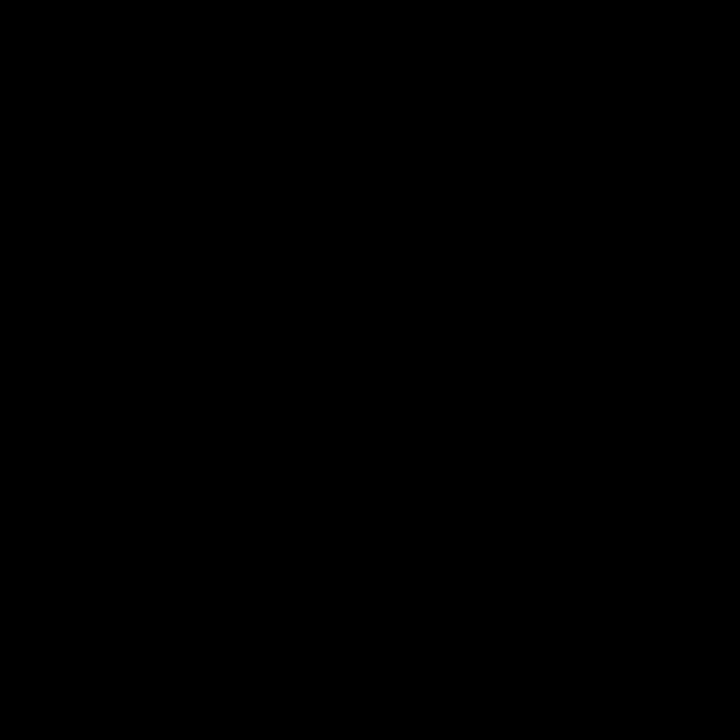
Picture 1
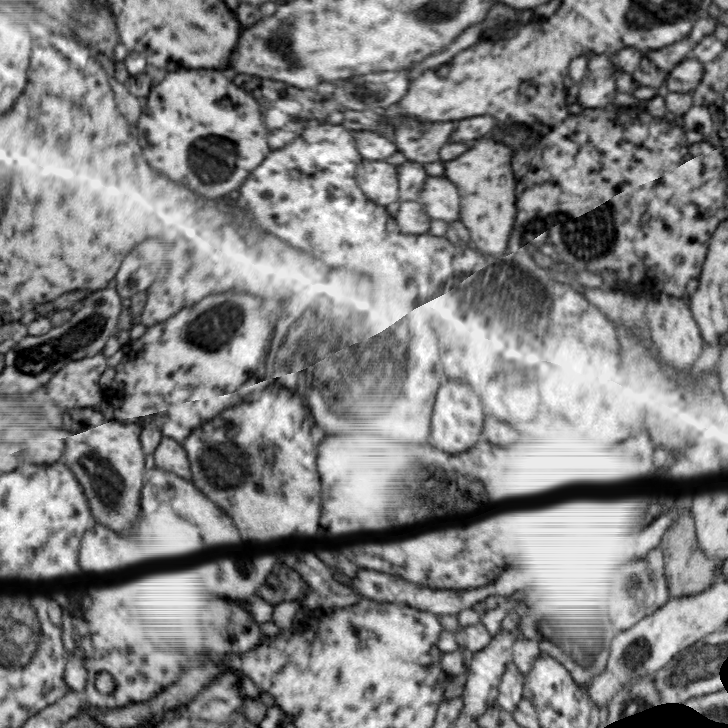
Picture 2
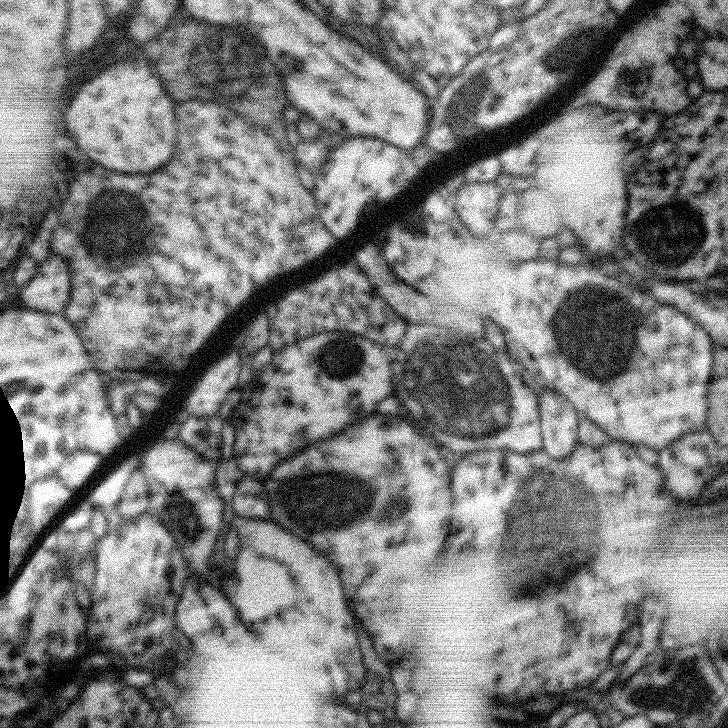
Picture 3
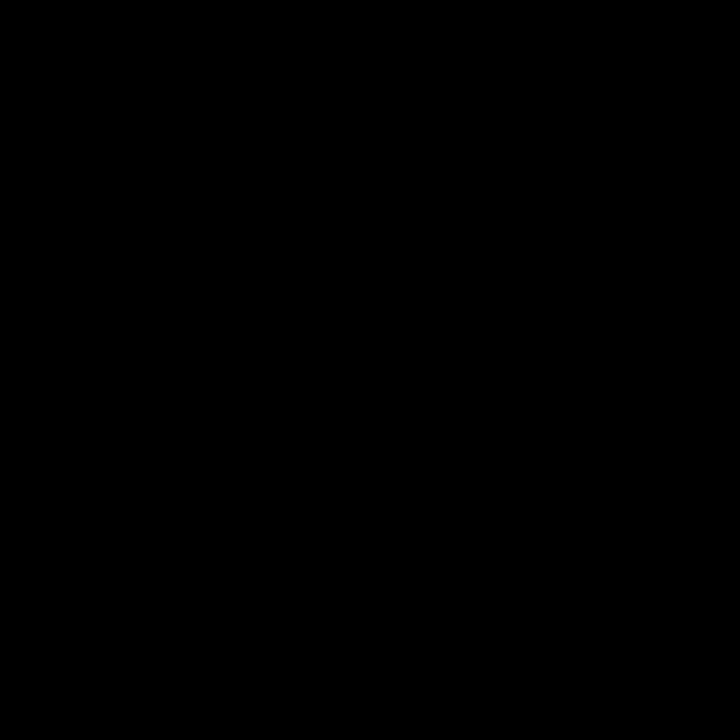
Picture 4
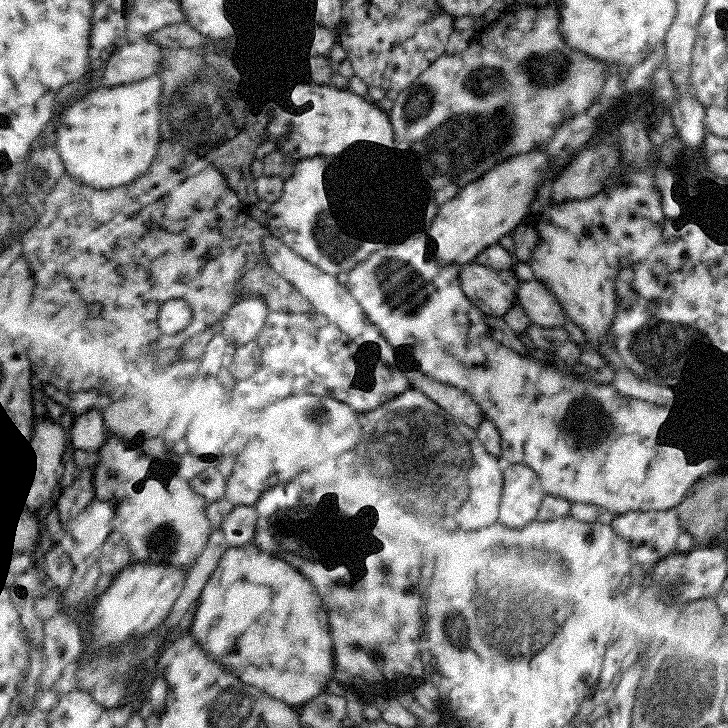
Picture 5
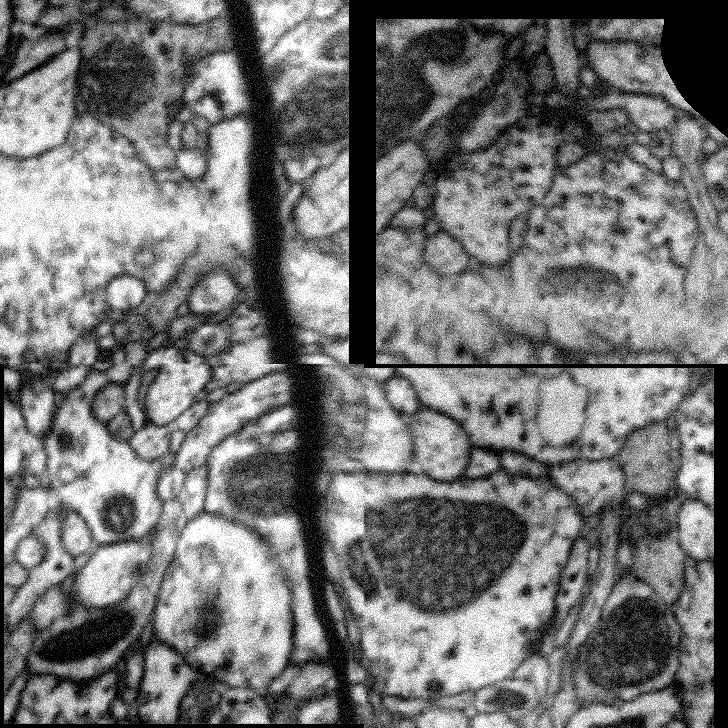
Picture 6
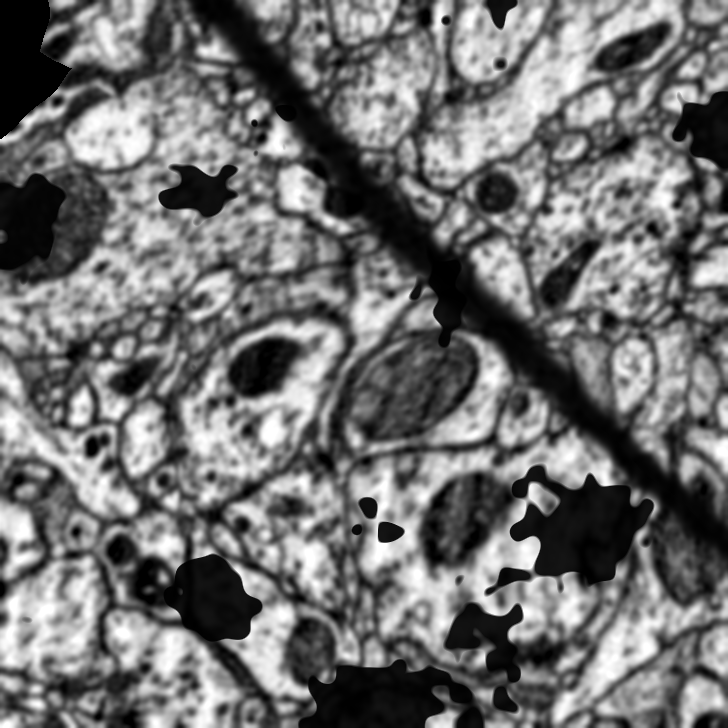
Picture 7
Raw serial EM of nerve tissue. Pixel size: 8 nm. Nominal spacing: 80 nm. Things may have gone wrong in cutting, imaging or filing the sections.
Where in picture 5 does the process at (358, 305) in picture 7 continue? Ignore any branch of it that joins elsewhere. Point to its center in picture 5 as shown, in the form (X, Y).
(637, 458)

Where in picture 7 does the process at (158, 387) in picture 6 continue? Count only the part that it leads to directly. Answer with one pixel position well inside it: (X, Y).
(144, 440)

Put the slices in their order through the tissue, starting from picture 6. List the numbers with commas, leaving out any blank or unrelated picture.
6, 5, 3, 2, 7

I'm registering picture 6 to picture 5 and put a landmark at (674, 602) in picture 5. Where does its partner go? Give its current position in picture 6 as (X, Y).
(638, 556)

